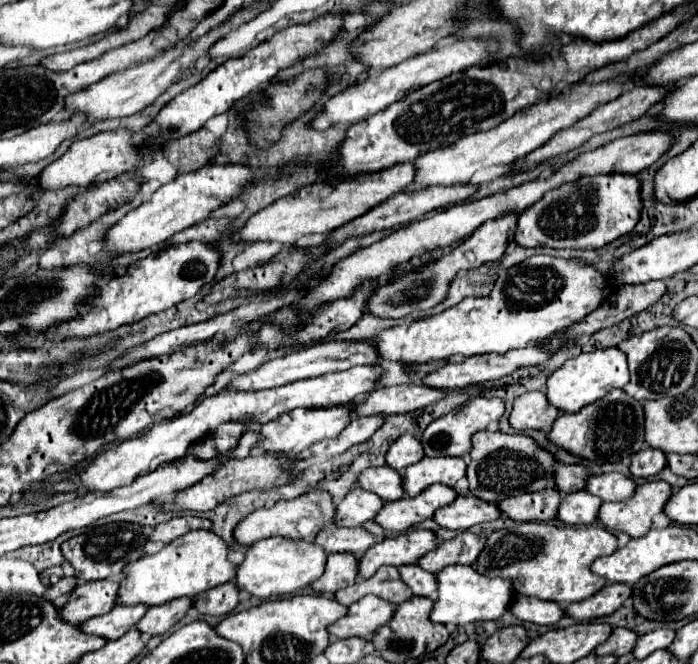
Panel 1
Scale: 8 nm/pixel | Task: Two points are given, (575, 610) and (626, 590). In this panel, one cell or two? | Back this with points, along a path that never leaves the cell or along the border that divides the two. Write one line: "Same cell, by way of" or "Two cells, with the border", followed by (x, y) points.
Same cell, by way of (598, 612), (615, 590)

